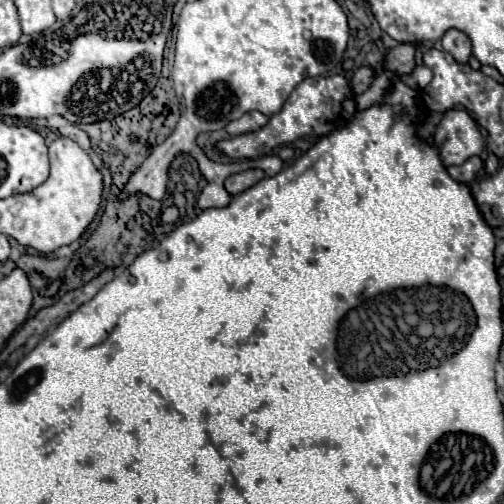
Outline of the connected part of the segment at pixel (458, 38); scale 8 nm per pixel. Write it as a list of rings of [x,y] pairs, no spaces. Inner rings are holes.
[[[448,30],[442,38],[442,48],[446,52],[450,52],[454,56],[454,60],[458,60],[458,64],[466,64],[472,54],[470,38],[460,30]]]

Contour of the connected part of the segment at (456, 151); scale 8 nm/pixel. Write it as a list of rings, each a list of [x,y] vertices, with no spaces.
[[[446,110],[434,132],[434,146],[444,166],[462,164],[484,148],[476,122],[464,110]]]

